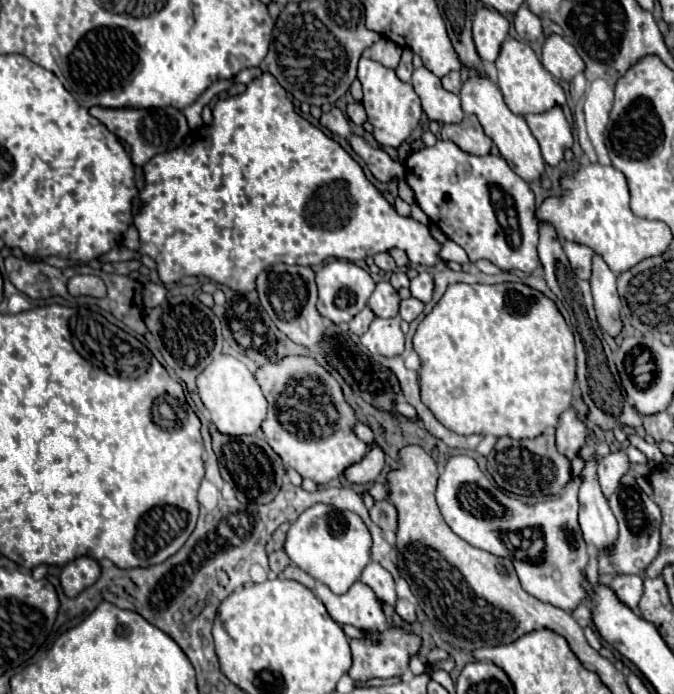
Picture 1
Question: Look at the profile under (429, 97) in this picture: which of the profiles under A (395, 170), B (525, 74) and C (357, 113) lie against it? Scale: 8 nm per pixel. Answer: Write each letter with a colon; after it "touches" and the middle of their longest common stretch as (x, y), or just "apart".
A: apart
B: apart
C: apart

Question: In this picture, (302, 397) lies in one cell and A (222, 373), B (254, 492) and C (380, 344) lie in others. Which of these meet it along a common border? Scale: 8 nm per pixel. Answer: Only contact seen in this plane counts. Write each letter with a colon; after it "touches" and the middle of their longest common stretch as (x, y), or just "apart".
A: touches (263, 397)
B: touches (273, 449)
C: apart

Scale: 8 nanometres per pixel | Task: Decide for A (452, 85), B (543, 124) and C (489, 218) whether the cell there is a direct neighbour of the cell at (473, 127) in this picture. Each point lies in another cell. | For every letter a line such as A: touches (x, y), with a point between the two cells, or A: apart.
A: apart
B: apart
C: touches (461, 148)

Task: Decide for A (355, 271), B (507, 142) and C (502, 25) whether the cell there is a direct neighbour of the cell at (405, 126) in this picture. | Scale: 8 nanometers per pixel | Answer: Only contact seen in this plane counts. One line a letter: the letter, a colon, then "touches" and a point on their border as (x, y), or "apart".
A: apart
B: apart
C: apart

